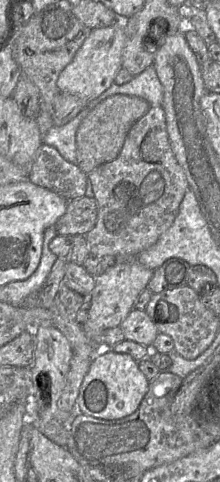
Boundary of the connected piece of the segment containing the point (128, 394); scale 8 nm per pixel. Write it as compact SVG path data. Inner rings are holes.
M96 346L95 356L80 389L77 413L98 419L118 420L138 409L148 391L149 381L139 370L138 361L131 355L114 352L110 346L105 347L99 350Z

